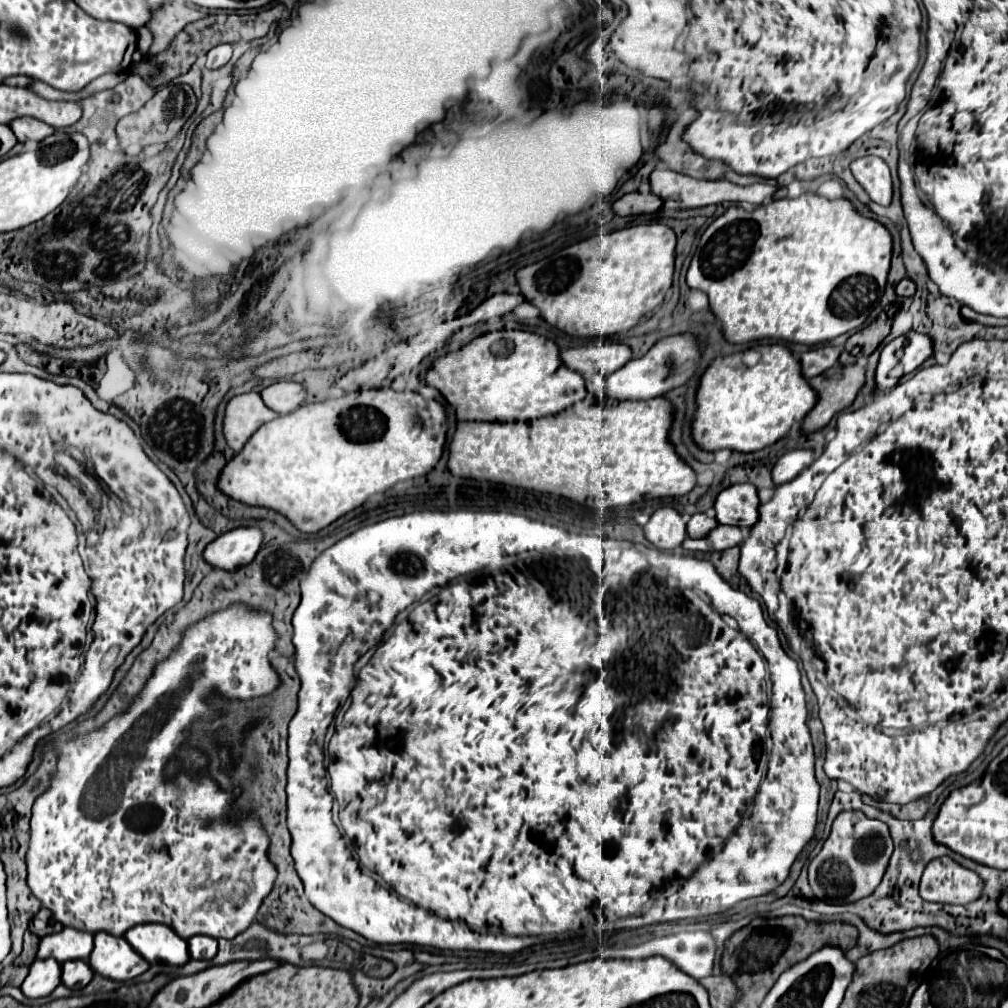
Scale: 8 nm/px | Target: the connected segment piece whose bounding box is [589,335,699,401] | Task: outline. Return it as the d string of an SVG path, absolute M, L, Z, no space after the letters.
M673 335L665 337L659 343L655 343L647 355L641 359L631 359L625 367L617 369L615 373L601 375L589 381L589 389L597 397L611 397L611 399L653 399L669 389L681 387L689 381L695 367L699 363L699 345L693 335Z

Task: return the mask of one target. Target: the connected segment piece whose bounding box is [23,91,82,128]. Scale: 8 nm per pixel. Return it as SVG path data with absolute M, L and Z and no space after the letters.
M32 91L31 95L33 95L33 99L31 99L31 105L29 105L29 115L23 116L31 116L39 119L39 121L45 121L45 123L53 125L55 128L69 127L79 121L82 116L82 109L79 103L70 101L45 101L45 99L35 95Z

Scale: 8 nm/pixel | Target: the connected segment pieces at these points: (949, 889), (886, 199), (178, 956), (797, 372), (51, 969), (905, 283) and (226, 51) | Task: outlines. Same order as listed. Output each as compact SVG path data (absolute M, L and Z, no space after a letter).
M951 857L935 859L920 880L919 894L928 902L965 905L981 895L983 881L973 871L961 867Z
M861 157L861 159L855 159L849 165L849 169L857 179L857 183L867 191L871 201L883 207L891 203L891 195L893 195L891 173L889 173L889 167L881 163L881 159Z
M159 923L135 925L125 933L125 939L149 963L165 963L179 967L191 959L187 951L187 941L183 941L167 925L159 925Z
M763 345L759 353L761 359L755 367L743 365L741 353L715 357L701 375L695 395L697 409L691 423L691 437L699 449L759 451L789 433L793 423L801 421L815 405L817 395L801 375L801 363L785 345Z
M43 959L35 961L29 969L29 975L25 977L21 991L29 999L41 999L51 995L51 991L61 983L61 965L55 963L55 959Z
M901 279L897 285L895 285L895 293L899 297L911 297L915 293L915 283L911 283L911 279Z
M217 45L217 47L213 47L205 57L205 67L207 69L223 67L231 59L231 51L233 51L233 45Z

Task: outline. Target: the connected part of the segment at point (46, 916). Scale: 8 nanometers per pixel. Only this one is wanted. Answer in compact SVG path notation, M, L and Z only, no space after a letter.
M41 909L41 911L35 915L35 919L31 921L29 929L31 929L31 933L35 933L37 937L45 937L45 935L51 935L51 933L61 931L63 925L53 917L51 911Z

